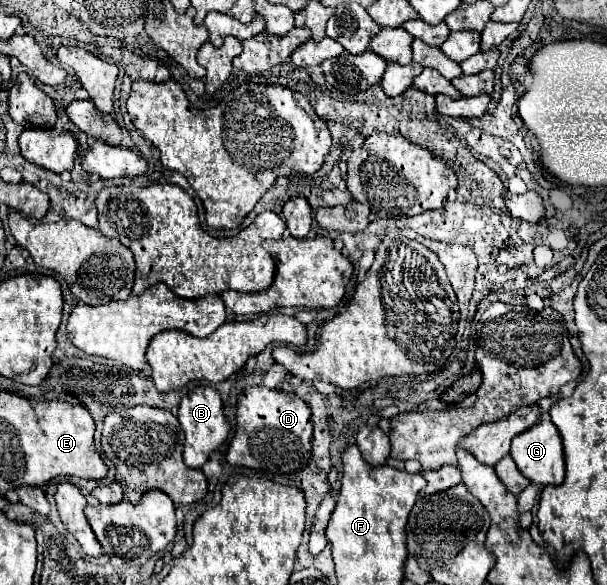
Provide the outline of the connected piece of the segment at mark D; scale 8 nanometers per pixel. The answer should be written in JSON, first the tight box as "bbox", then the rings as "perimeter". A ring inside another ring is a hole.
{"bbox":[226,386,310,472],"perimeter":[[[250,386],[238,396],[236,428],[226,450],[226,460],[232,466],[252,466],[264,472],[296,472],[310,456],[310,432],[310,408],[296,394]]]}

